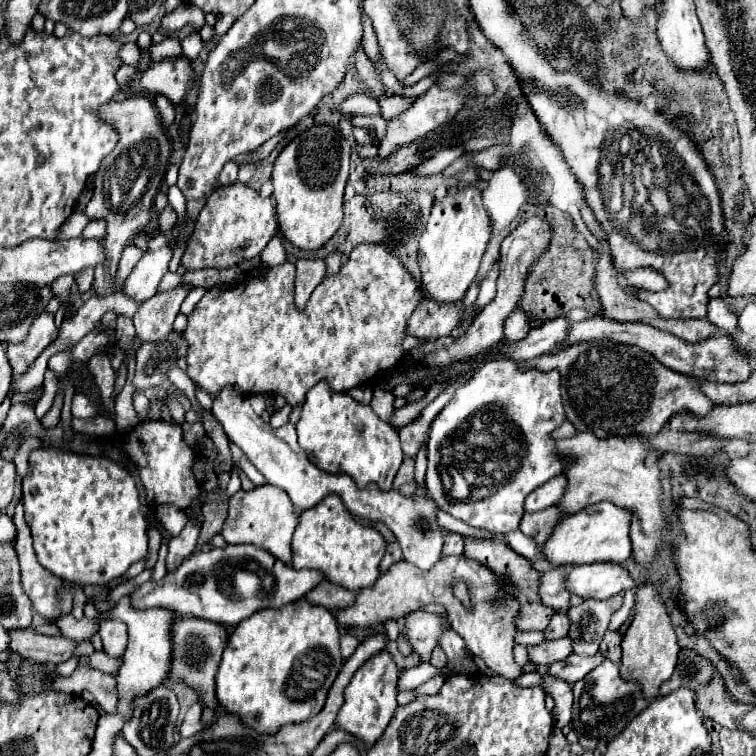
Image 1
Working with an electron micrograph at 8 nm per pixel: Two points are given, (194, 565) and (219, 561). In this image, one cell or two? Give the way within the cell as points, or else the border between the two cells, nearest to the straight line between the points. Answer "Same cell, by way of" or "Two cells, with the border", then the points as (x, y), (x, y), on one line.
Same cell, by way of (209, 573)

